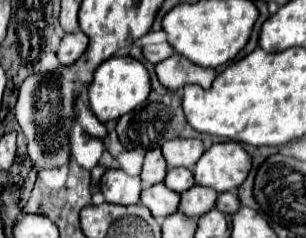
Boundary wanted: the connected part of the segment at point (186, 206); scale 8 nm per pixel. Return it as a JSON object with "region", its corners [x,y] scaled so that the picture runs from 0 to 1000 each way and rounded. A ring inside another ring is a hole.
{"region":[[[631,782],[624,798],[592,815],[592,874],[585,891],[624,908],[624,916],[650,916],[670,891],[683,891],[690,874],[703,874],[709,849],[709,807],[670,782]]]}

